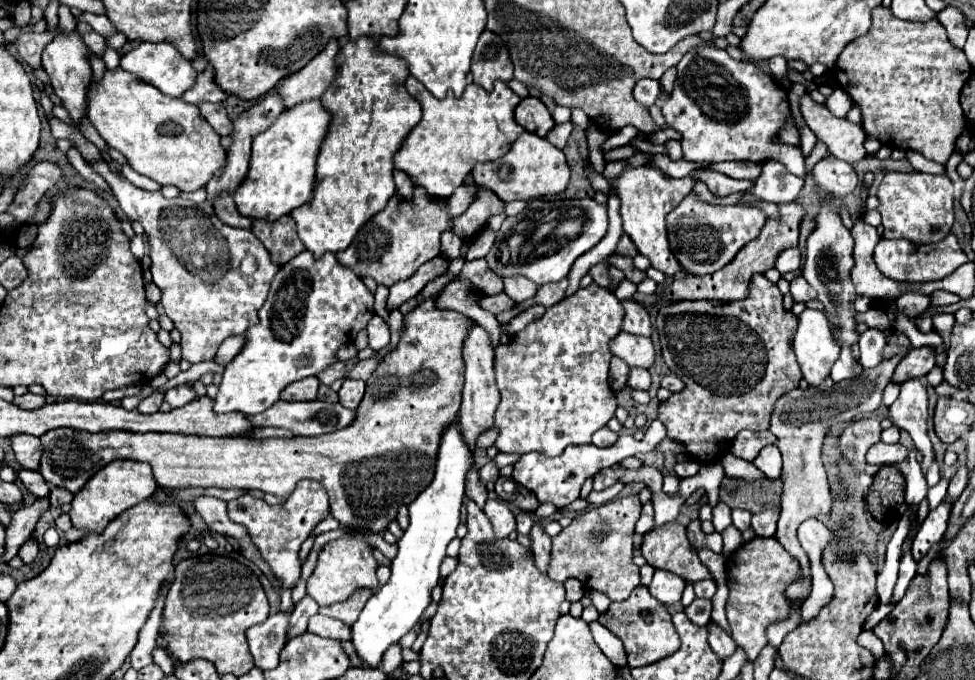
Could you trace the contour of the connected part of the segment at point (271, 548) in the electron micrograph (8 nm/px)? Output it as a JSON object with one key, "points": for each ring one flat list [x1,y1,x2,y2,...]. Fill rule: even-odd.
{"points":[[303,479,297,483,289,499,281,505,267,505,263,499,247,495,229,501,227,511,231,521,247,527,249,537,253,537,253,545,261,549,261,557,265,557,265,563,271,567,275,575,275,581,271,581,273,589,281,593,283,589,293,589,301,581,301,559,299,559,301,543,311,535,313,527,319,521,323,521,325,515,329,515,329,501,323,485,319,485,317,481]]}

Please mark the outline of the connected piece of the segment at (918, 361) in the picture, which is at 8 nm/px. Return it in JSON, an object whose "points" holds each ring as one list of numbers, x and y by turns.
{"points":[[919,347,911,349,907,357,897,365,893,373,895,383,903,383,913,377,923,377,935,367,935,347]]}

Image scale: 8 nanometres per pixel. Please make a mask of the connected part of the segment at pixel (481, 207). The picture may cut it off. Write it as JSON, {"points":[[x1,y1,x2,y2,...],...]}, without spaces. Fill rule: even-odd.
{"points":[[471,175,463,181,463,185,473,185,477,189,477,197,473,197,473,203,465,213,451,221,451,231,461,239,475,239,485,229,489,217,505,211,505,203,495,193,489,193,489,189,475,185]]}

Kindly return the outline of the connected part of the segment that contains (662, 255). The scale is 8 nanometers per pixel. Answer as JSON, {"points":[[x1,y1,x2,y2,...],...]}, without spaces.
{"points":[[625,165,623,171,609,181,615,189,615,195,621,199,621,219,623,219,623,231,633,239,637,245,639,253,645,255,651,261,651,267,663,271,667,277,675,275,685,275,677,259,673,257,667,241,667,229,665,229,665,215,675,209,681,199,693,191,693,187,699,183,693,177,683,177,683,179,673,179,667,177,659,167,653,165,643,165,643,167,633,167]]}

